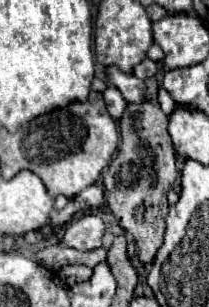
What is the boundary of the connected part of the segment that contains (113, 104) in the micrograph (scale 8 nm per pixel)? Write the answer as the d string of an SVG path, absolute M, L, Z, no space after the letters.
M106 87L104 91L104 101L108 107L108 113L112 119L120 119L122 111L126 109L126 99L122 97L122 93L116 87Z

